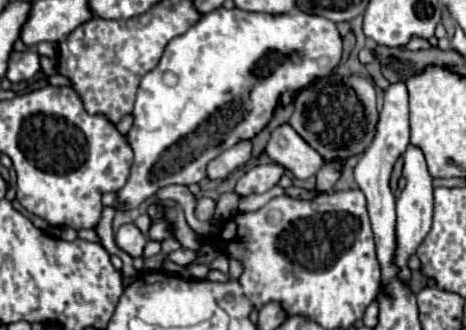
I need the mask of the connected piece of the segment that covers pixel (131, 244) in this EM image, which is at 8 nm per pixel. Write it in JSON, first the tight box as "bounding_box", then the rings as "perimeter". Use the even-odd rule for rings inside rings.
{"bounding_box":[116,223,146,257],"perimeter":[[[126,223],[116,231],[116,245],[126,251],[130,257],[142,257],[146,237],[140,233],[140,229],[134,223]]]}

